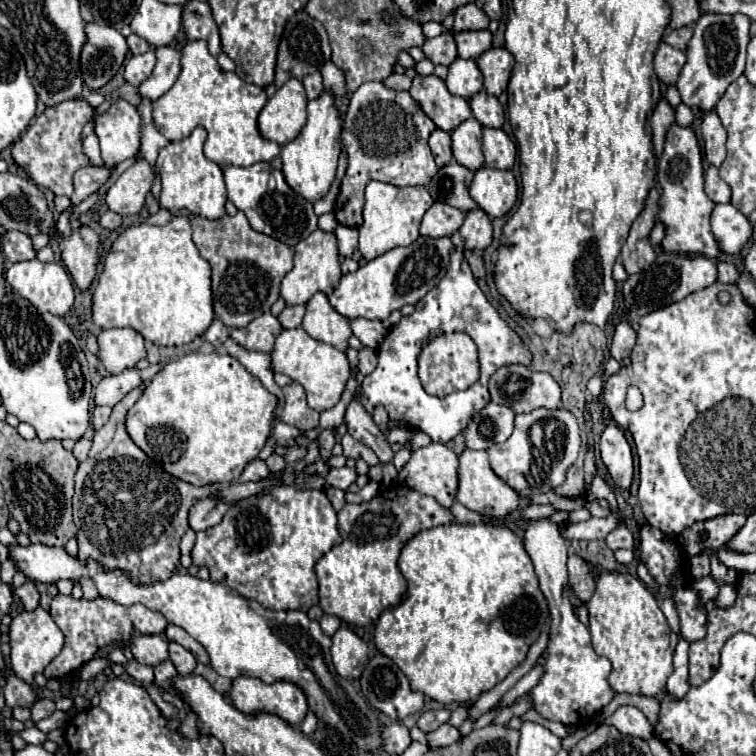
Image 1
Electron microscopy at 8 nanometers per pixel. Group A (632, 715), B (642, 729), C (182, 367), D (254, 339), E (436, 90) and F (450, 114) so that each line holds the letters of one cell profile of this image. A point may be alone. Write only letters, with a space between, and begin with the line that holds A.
A B
C
D
E F

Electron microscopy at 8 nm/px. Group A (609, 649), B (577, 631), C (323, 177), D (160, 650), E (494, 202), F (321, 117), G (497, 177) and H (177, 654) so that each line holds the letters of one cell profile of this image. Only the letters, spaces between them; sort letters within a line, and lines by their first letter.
A
B
C F
D
E G
H

